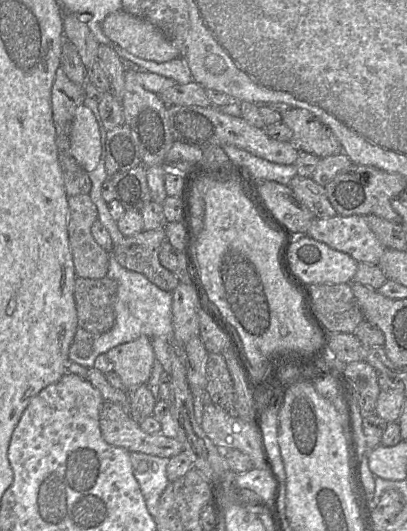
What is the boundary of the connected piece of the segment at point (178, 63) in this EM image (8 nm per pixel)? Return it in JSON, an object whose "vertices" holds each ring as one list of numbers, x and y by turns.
{"vertices":[[113,45,113,48,123,61,132,62,146,72,170,78,178,84,188,84,193,81,190,69,183,57,178,57,164,63,157,63,141,59,121,48,119,45]]}

